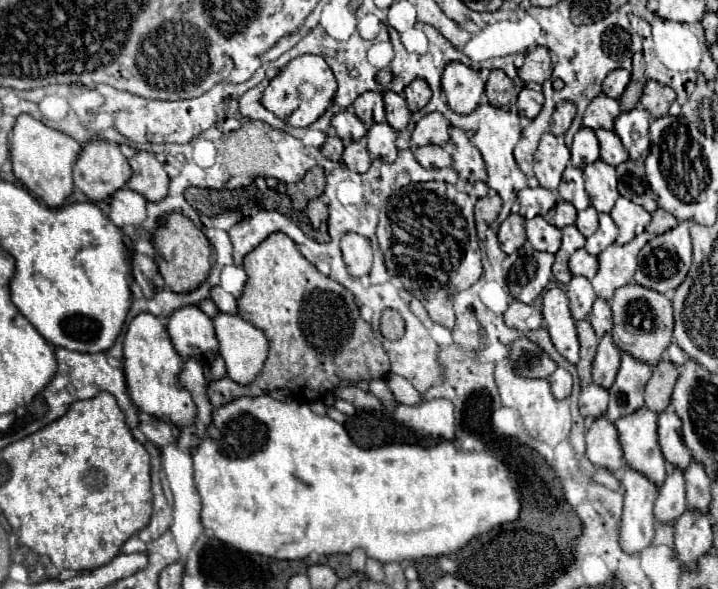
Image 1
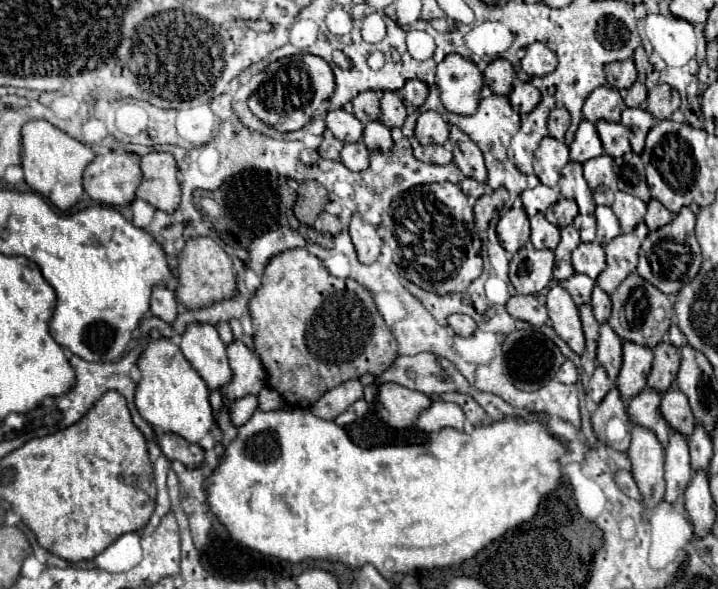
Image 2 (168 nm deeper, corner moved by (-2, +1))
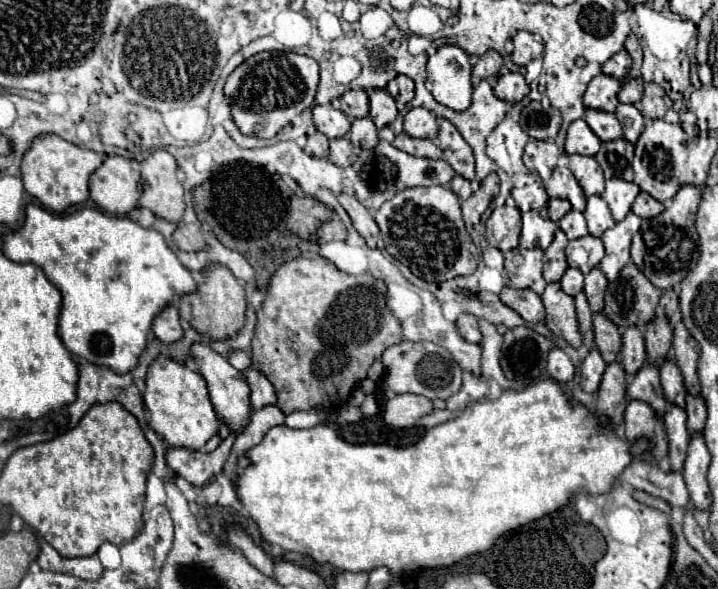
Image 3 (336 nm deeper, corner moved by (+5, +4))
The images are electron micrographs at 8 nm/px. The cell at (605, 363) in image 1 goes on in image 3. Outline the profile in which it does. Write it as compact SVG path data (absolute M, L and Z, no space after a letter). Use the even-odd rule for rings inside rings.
M603 312L593 314L593 330L595 330L595 346L601 352L603 360L607 364L617 360L617 354L621 350L621 334L619 328L605 318Z

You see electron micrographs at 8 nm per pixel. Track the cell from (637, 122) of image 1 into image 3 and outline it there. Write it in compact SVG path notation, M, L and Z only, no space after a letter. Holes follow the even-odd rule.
M619 104L617 106L617 110L615 110L615 116L617 116L617 120L623 124L623 134L625 134L625 138L631 142L631 144L635 144L637 142L637 138L639 138L639 134L643 132L643 114L633 106L633 104Z

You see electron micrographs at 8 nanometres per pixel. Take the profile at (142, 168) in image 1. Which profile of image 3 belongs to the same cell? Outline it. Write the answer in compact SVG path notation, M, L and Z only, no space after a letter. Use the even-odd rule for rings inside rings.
M167 150L153 152L141 162L143 194L141 208L149 208L155 216L167 222L179 222L185 212L183 186L177 180L177 162Z

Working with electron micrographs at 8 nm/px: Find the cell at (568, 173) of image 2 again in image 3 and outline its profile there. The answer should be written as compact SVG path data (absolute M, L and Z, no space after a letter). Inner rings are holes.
M557 166L553 170L551 178L545 182L545 190L549 198L565 198L571 202L573 210L585 210L585 194L567 166Z

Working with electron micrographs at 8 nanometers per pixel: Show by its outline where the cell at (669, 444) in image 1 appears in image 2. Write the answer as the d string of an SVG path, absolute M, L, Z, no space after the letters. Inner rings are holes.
M670 389L670 391L662 393L660 411L664 413L664 419L668 421L672 431L684 433L684 439L688 439L692 435L692 429L696 427L696 419L690 411L688 399L678 389Z

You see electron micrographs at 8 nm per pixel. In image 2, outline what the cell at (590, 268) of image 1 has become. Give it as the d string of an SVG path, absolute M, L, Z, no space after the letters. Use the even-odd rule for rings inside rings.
M580 243L572 253L572 265L578 273L596 279L606 267L604 249L596 243Z

